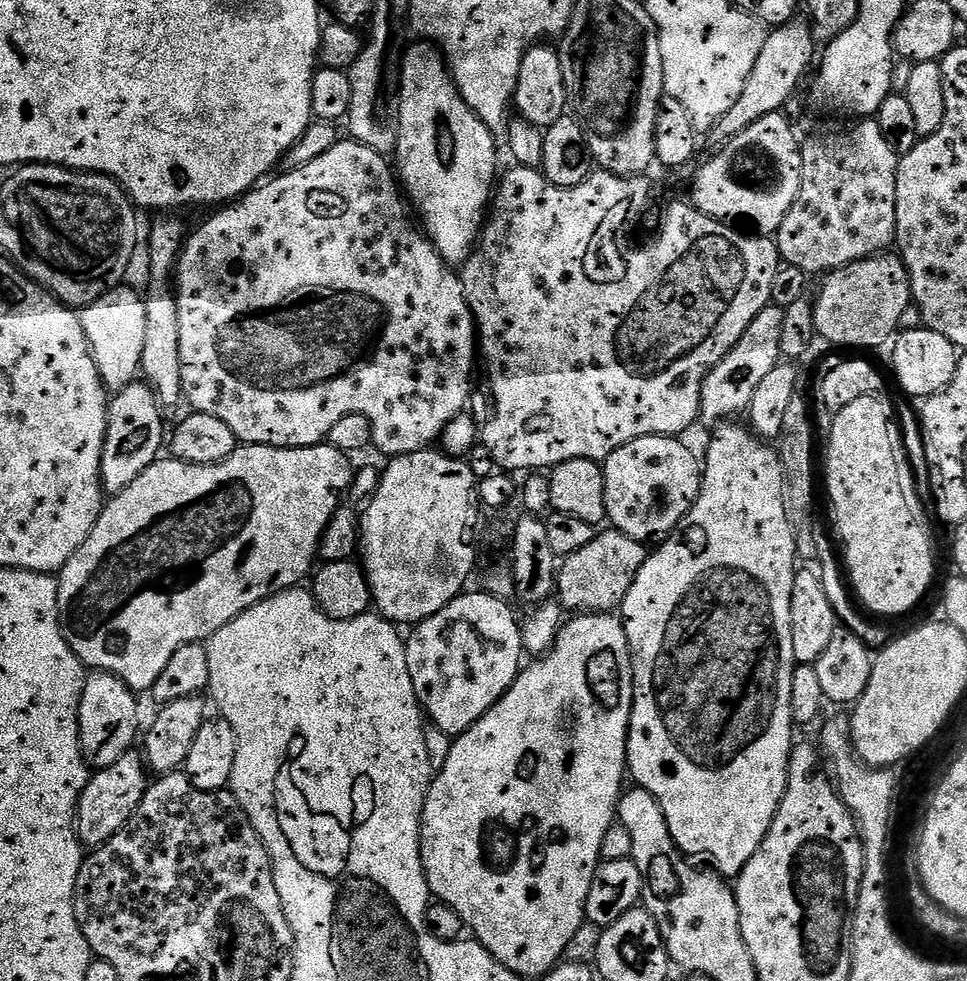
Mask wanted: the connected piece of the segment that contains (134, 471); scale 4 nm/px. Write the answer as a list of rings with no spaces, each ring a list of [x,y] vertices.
[[[144,382],[127,384],[122,391],[111,397],[100,463],[100,483],[105,493],[122,491],[130,486],[130,482],[134,482],[134,478],[141,476],[151,464],[156,463],[161,455],[160,447],[166,444],[166,428],[164,432],[164,420],[160,412],[162,408],[156,393]]]

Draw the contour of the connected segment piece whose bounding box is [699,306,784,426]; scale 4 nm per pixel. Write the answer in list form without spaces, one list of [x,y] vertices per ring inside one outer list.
[[[769,306],[761,310],[758,318],[750,322],[750,326],[738,338],[738,342],[724,355],[722,362],[718,362],[708,371],[708,377],[704,379],[704,385],[700,391],[700,415],[701,421],[719,425],[729,418],[736,418],[739,414],[747,413],[750,402],[754,398],[754,390],[758,390],[762,378],[770,374],[776,365],[781,363],[780,343],[782,342],[782,318],[784,308]]]

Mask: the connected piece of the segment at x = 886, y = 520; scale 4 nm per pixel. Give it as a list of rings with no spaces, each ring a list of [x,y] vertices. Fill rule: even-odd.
[[[881,394],[879,396],[867,396],[866,398],[857,398],[855,402],[850,402],[850,406],[846,406],[844,409],[842,409],[841,412],[835,413],[831,417],[832,420],[832,429],[828,432],[828,457],[824,460],[824,468],[822,464],[822,476],[824,479],[824,476],[826,479],[828,479],[828,500],[830,503],[832,503],[832,520],[834,523],[836,523],[836,532],[838,535],[840,535],[840,540],[842,543],[844,543],[844,560],[846,563],[848,563],[848,572],[846,568],[846,576],[847,579],[850,581],[852,579],[851,587],[854,589],[856,587],[856,592],[858,595],[860,595],[860,600],[862,603],[865,604],[866,607],[869,608],[867,611],[869,613],[877,612],[880,616],[900,616],[903,614],[903,612],[908,612],[911,610],[912,607],[915,606],[916,603],[919,602],[920,599],[923,598],[924,595],[928,592],[928,587],[932,584],[932,575],[936,572],[936,556],[934,553],[932,553],[932,532],[930,529],[928,529],[928,520],[926,517],[924,517],[924,508],[925,505],[922,503],[921,498],[917,492],[916,488],[916,477],[913,473],[912,465],[909,464],[909,458],[908,458],[908,452],[904,448],[904,435],[901,432],[901,427],[898,423],[898,408],[897,405],[892,405],[890,401],[887,400],[887,395]]]

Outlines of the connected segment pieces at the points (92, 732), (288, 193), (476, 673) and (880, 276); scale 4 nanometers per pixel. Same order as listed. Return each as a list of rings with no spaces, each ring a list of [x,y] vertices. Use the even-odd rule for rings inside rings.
[[[93,671],[84,677],[84,689],[80,695],[80,716],[78,717],[78,726],[80,727],[80,749],[84,755],[84,761],[89,769],[99,770],[106,766],[114,766],[118,758],[122,758],[137,743],[138,732],[136,736],[136,700],[137,693],[133,692],[119,680],[114,674],[109,672]]]
[[[344,138],[330,146],[326,154],[314,158],[314,162],[281,173],[244,193],[239,200],[213,211],[209,215],[213,216],[193,236],[191,233],[180,249],[174,291],[178,306],[183,399],[192,403],[191,411],[214,414],[214,418],[226,422],[226,426],[234,430],[237,441],[244,444],[309,448],[325,443],[330,426],[342,422],[342,418],[361,416],[366,418],[372,431],[371,447],[385,452],[385,457],[395,458],[431,449],[435,445],[432,443],[441,439],[444,427],[467,409],[464,407],[472,392],[472,363],[478,360],[478,333],[464,297],[463,279],[452,273],[455,271],[418,227],[397,173],[385,153]]]
[[[465,590],[442,606],[438,614],[420,621],[407,633],[404,649],[406,666],[410,666],[410,678],[414,682],[414,694],[420,700],[420,707],[434,727],[445,732],[448,737],[461,736],[474,722],[478,722],[510,690],[516,680],[516,648],[518,644],[518,624],[508,620],[508,608],[503,599],[487,591],[472,592]],[[492,624],[504,624],[504,637],[496,644],[496,632]]]
[[[899,255],[869,256],[866,260],[847,264],[844,268],[837,268],[827,273],[823,280],[824,285],[821,286],[820,293],[814,296],[814,322],[821,341],[829,340],[830,343],[841,344],[844,348],[880,348],[897,335],[902,314],[906,306],[912,303],[912,287],[908,281],[908,271]]]

